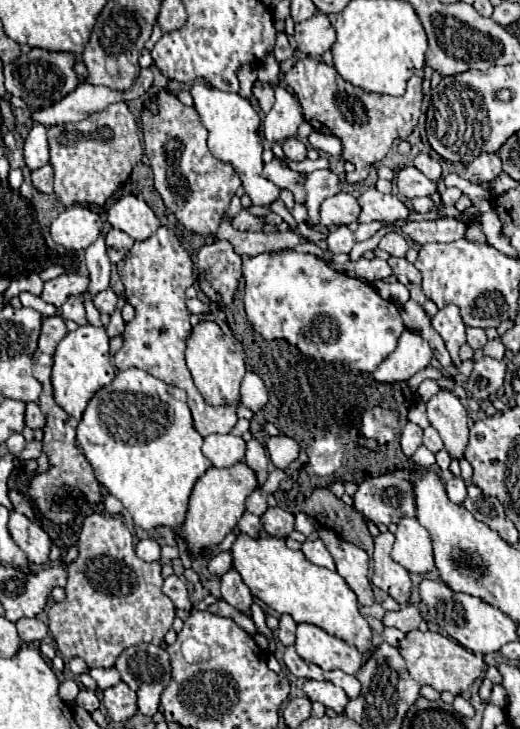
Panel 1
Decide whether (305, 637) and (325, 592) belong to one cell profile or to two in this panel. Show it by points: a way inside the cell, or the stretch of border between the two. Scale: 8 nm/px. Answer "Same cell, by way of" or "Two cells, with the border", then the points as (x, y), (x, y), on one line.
Two cells, with the border (297, 624), (306, 623), (318, 626), (318, 628), (322, 628), (328, 634), (353, 646), (362, 655)

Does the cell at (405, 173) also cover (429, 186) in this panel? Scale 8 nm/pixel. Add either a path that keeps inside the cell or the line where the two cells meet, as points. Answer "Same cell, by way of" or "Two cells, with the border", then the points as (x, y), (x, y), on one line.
Same cell, by way of (424, 180)

